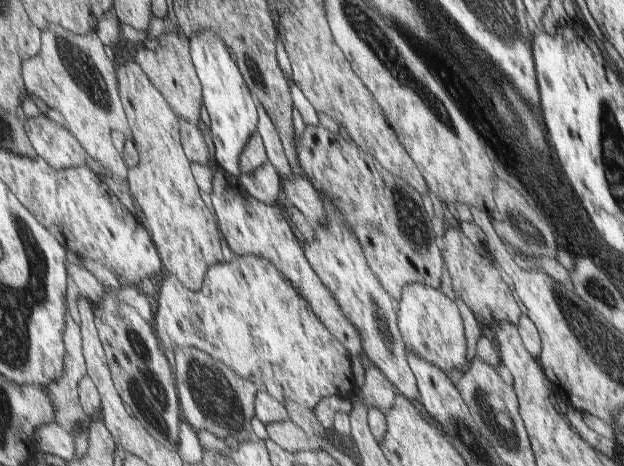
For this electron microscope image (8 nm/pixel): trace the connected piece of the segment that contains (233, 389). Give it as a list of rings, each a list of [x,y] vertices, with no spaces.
[[[184,348],[174,352],[176,378],[185,420],[196,429],[207,430],[219,438],[236,438],[251,442],[255,438],[253,418],[257,415],[258,386],[239,376],[232,367],[200,348]]]

